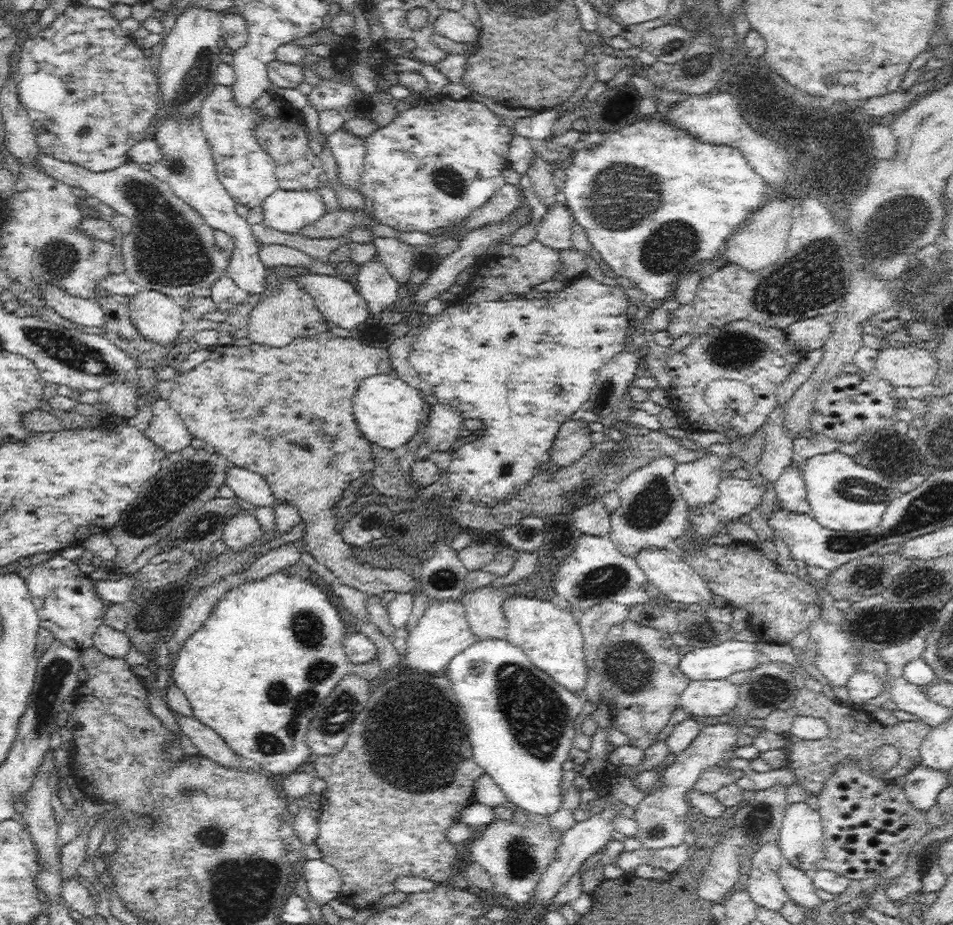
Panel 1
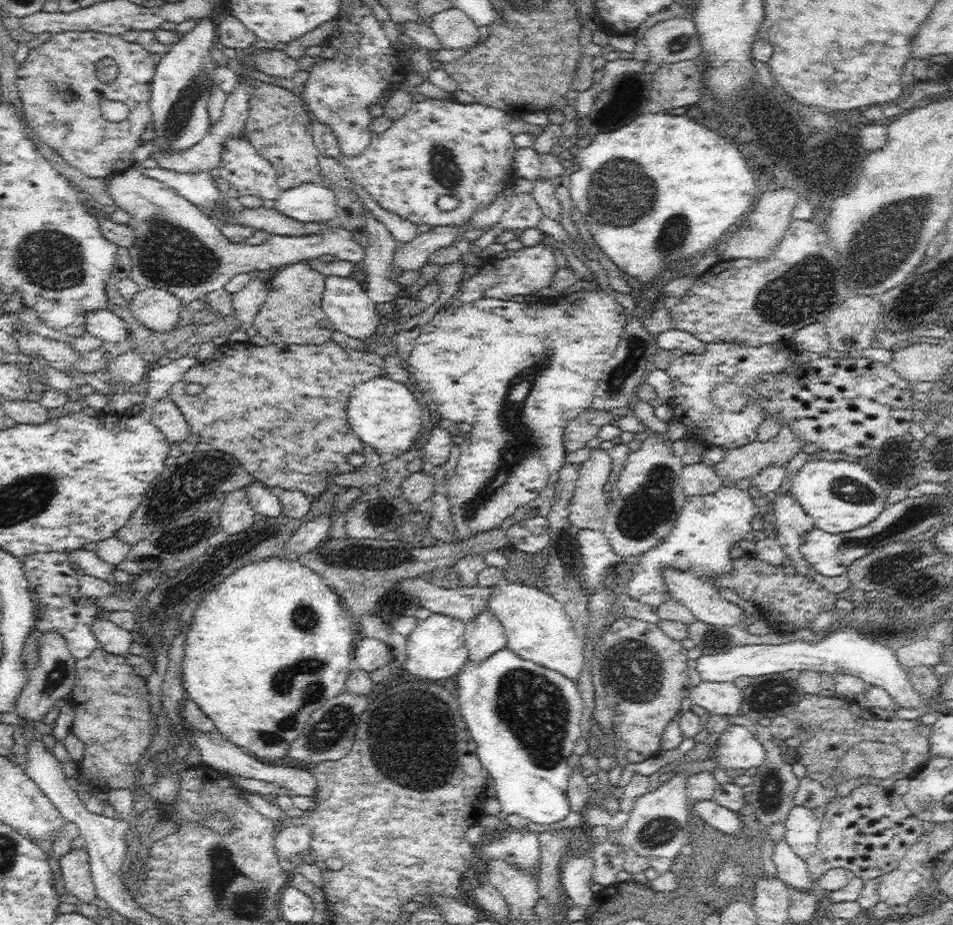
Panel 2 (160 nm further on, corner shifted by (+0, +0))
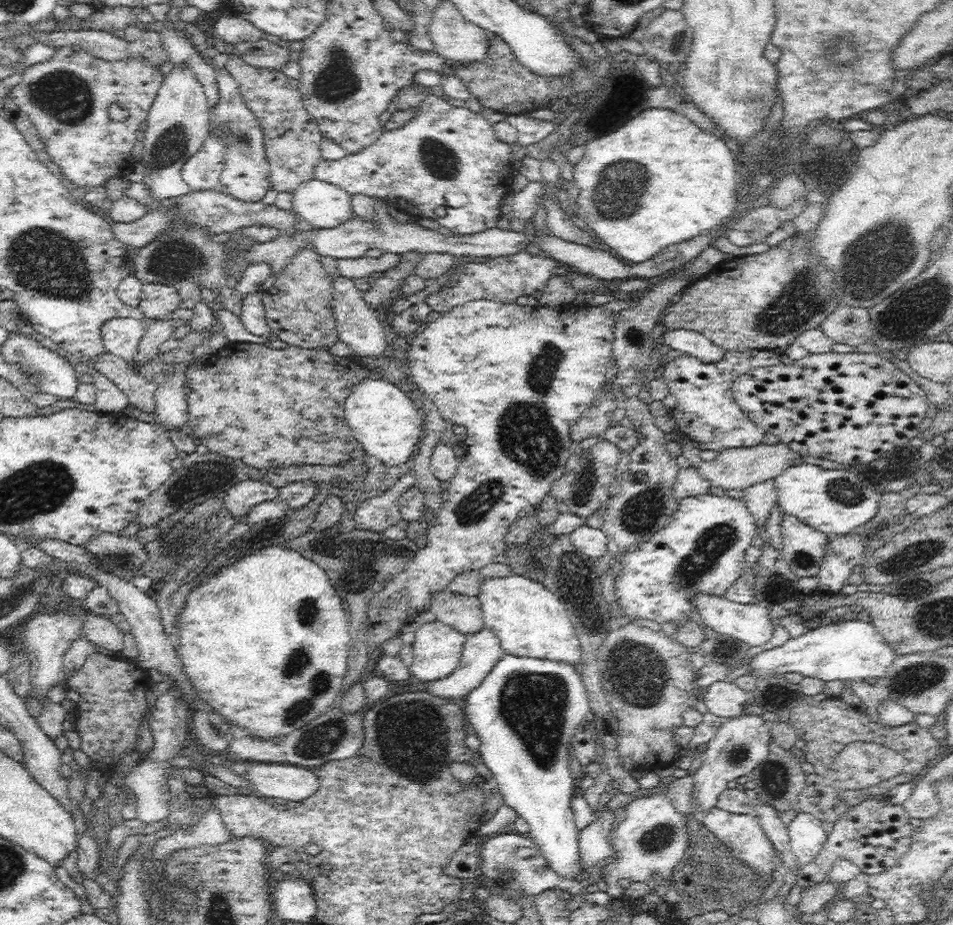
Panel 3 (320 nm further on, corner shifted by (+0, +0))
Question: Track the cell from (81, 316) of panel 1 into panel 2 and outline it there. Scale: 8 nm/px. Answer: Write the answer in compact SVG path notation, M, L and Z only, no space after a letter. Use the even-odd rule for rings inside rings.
M106 308L86 314L86 330L100 340L115 342L116 345L126 343L128 339L126 322Z

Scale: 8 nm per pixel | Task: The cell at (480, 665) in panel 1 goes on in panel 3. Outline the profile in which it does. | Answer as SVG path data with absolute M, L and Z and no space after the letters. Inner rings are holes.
M506 654L508 656L496 662L480 686L470 690L462 712L467 724L474 727L480 739L480 760L492 772L505 804L528 823L527 835L535 842L549 867L563 878L582 878L585 871L580 865L578 853L578 834L581 830L576 826L571 807L579 777L572 773L568 758L578 725L591 715L584 681L570 663Z

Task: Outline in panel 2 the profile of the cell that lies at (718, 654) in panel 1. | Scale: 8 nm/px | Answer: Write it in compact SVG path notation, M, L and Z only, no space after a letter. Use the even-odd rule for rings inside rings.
M847 626L838 630L828 630L814 641L790 641L782 644L767 643L735 646L719 653L706 654L703 653L696 661L696 670L699 672L700 678L704 682L730 682L738 676L762 676L764 674L776 674L778 672L786 672L792 670L814 670L816 672L827 672L832 676L834 672L843 672L854 677L860 677L865 683L870 683L882 687L892 695L892 699L896 701L896 708L928 708L930 701L925 700L918 694L910 684L908 672L902 667L898 657L895 656L894 650L886 647L884 644L872 640L864 633L860 633L858 626Z

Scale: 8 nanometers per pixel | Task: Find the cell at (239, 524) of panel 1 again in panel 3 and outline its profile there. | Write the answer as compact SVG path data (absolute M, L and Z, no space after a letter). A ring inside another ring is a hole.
M244 480L228 492L223 499L223 507L231 514L234 521L243 521L245 514L252 508L268 500L279 500L279 489L266 480Z

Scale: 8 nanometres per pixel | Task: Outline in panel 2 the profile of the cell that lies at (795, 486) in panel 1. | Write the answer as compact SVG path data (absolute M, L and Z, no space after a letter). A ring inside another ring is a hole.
M791 492L774 494L770 499L774 516L775 527L778 528L777 538L785 556L791 560L798 573L806 573L809 562L800 552L803 537L814 528L812 517L806 514L796 497Z

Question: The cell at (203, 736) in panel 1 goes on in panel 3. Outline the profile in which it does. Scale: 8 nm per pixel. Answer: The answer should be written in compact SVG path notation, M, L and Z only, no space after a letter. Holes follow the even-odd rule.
M245 763L249 786L260 797L284 798L298 802L318 790L318 777L311 768L290 763Z

